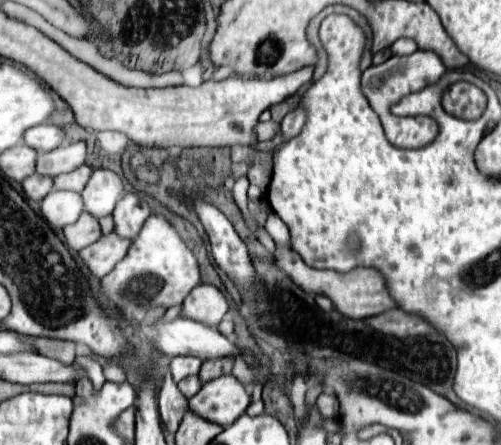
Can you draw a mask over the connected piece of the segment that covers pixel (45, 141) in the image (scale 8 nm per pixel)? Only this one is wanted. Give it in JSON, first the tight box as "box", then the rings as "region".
{"box":[24,123,66,153],"region":[[[50,123],[36,125],[36,127],[32,127],[32,129],[28,129],[24,133],[24,143],[28,147],[36,149],[38,153],[52,151],[52,149],[60,147],[64,141],[66,141],[64,131],[60,127],[56,127],[56,125],[50,125]]]}

